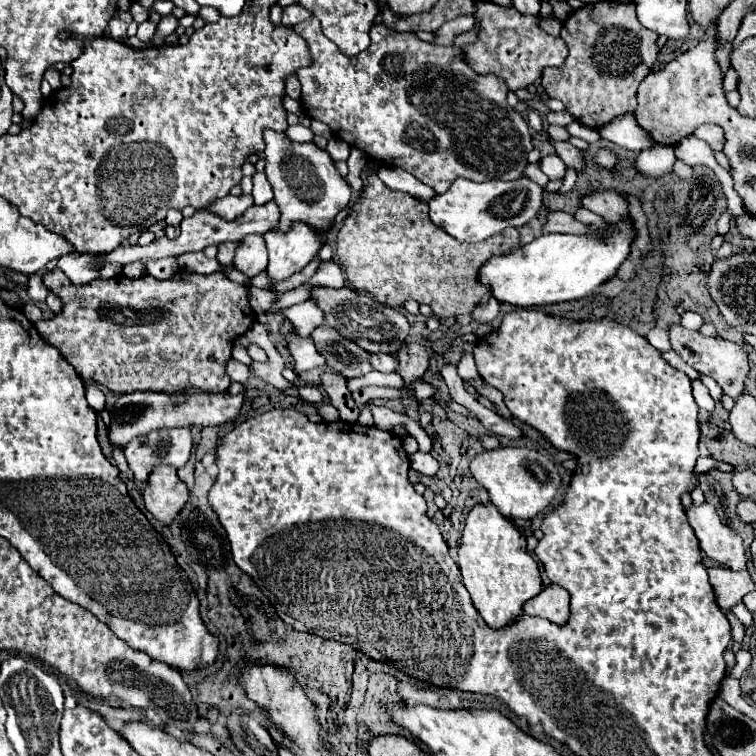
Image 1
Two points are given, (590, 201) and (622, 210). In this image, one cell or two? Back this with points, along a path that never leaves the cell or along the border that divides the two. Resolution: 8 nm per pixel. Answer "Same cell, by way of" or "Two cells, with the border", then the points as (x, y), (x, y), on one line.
Same cell, by way of (613, 207)

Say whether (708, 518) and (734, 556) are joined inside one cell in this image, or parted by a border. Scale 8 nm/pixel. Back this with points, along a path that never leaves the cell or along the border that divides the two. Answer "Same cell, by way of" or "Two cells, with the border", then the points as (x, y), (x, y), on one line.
Same cell, by way of (725, 545)

